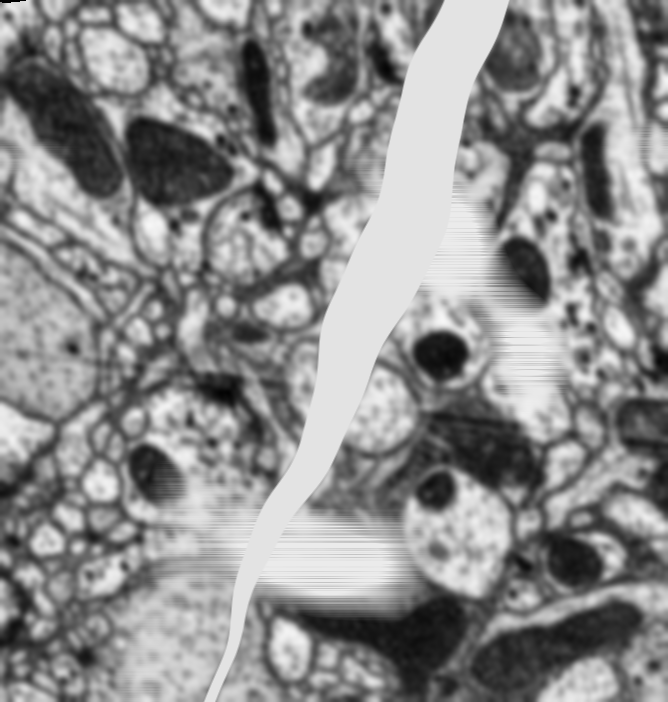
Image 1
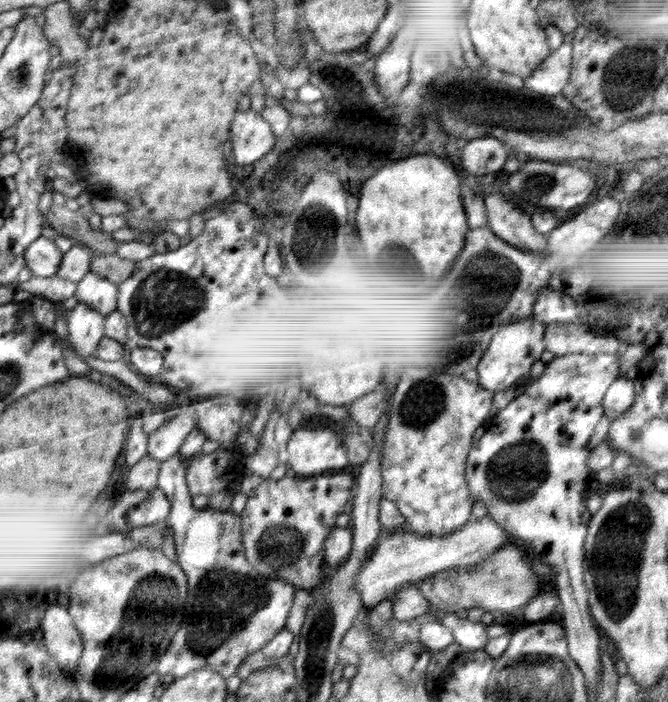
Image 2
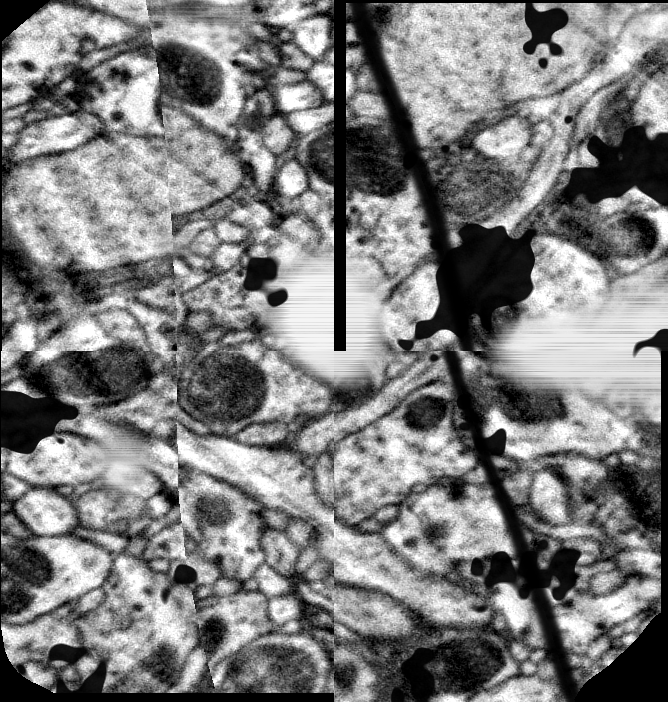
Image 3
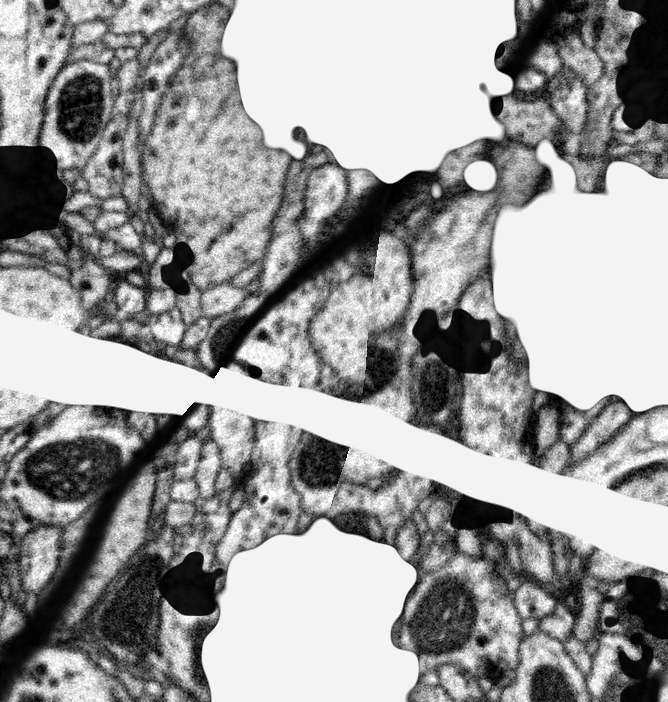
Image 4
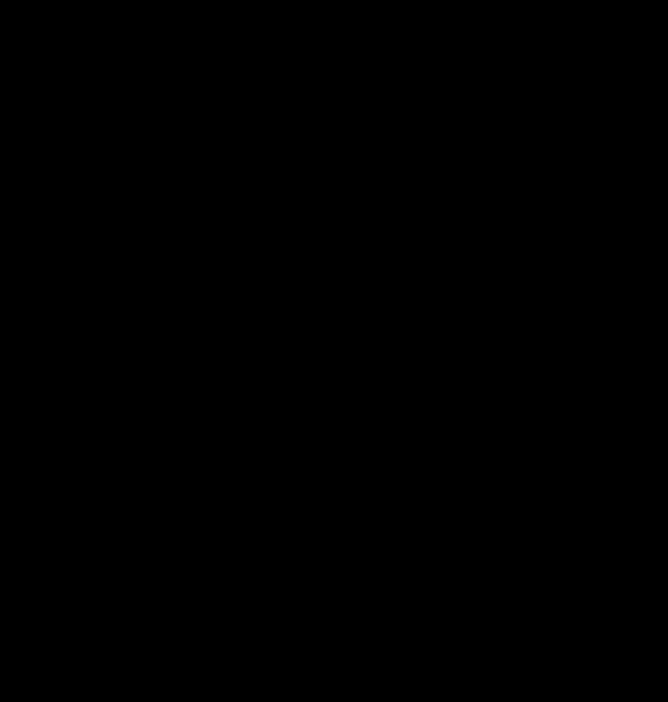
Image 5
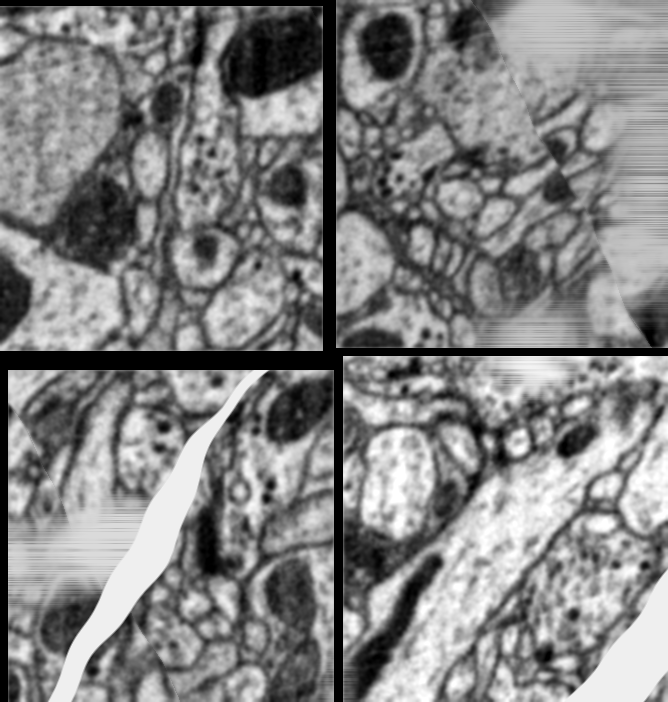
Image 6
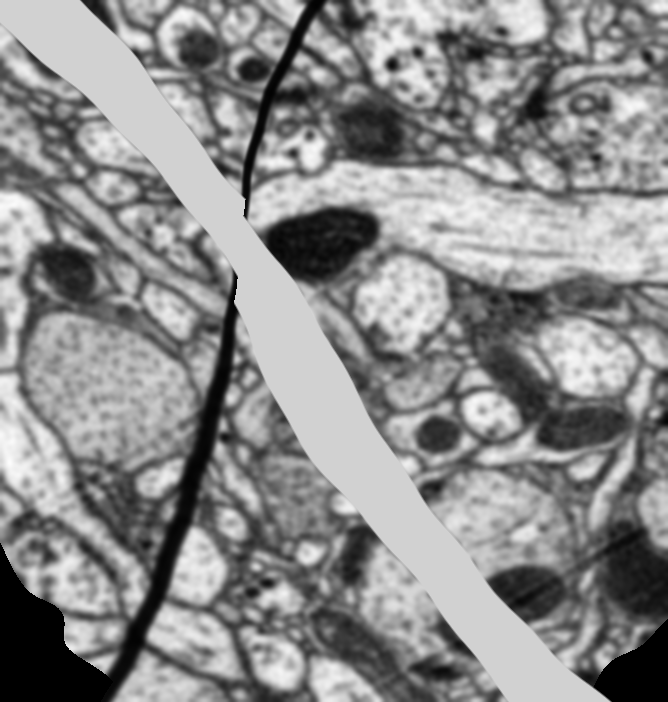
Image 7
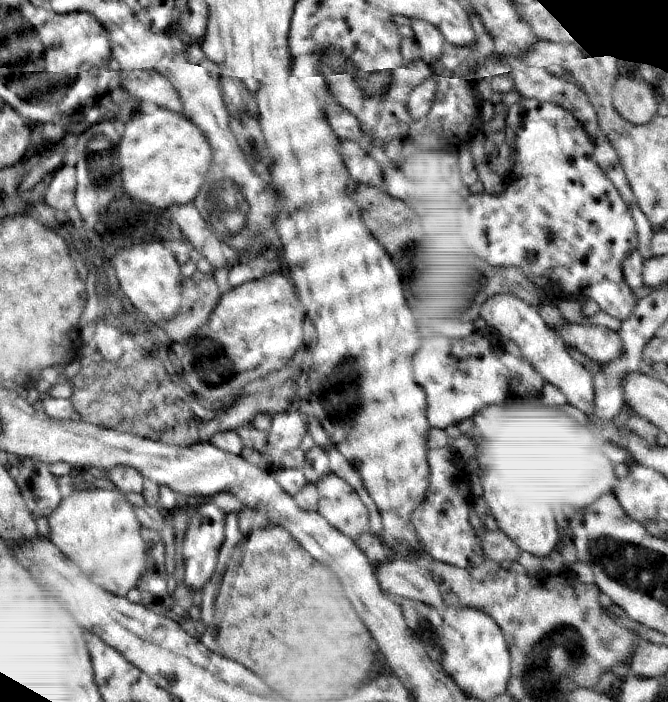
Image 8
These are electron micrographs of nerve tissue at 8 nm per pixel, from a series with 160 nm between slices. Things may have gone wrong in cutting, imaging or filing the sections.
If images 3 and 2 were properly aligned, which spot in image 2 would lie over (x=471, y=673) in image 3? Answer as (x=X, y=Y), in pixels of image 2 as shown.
(x=647, y=537)

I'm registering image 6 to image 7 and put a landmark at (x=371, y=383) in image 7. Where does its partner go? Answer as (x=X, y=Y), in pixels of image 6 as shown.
(x=540, y=263)

